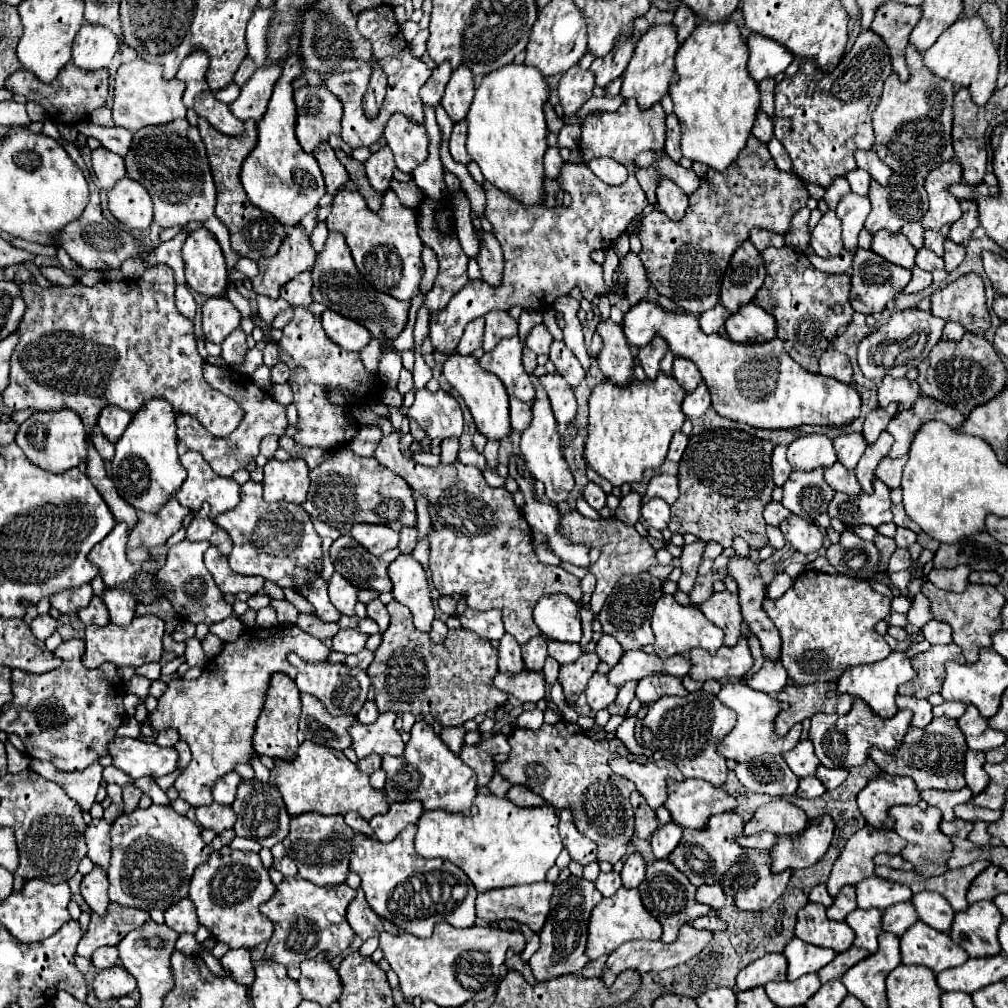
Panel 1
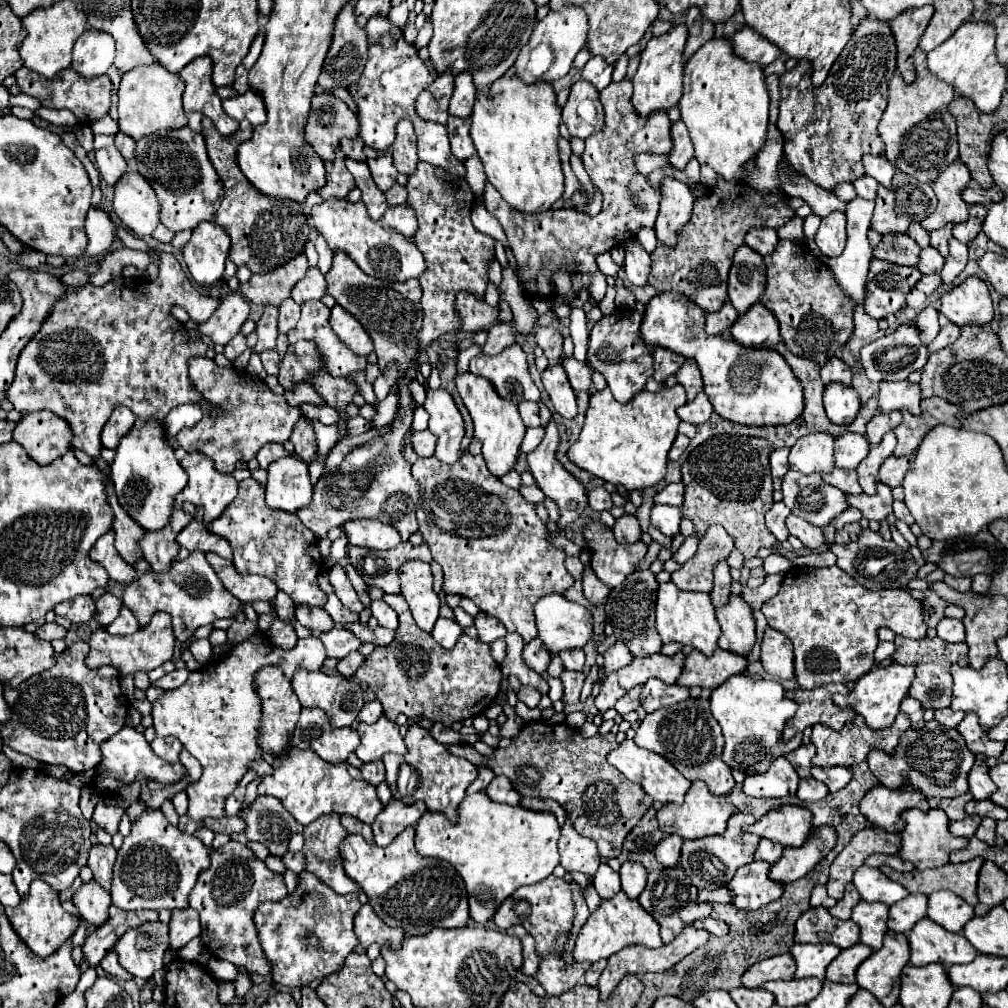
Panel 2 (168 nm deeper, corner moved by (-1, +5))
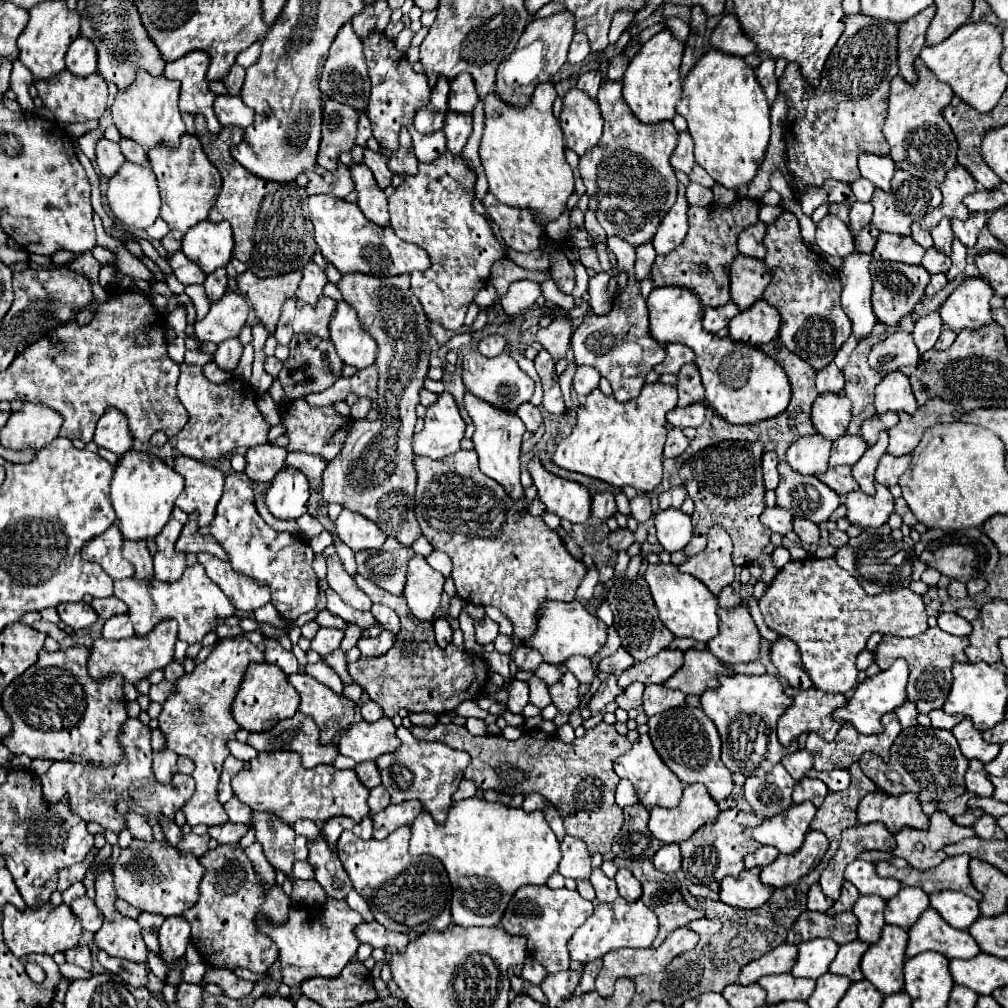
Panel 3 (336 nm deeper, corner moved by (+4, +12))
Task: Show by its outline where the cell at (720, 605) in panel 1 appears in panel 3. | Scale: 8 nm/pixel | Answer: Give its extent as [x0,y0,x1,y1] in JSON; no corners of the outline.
[707,607,761,663]

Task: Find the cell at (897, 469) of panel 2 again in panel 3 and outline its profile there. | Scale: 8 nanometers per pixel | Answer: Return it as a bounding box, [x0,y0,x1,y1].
[875,453,911,487]

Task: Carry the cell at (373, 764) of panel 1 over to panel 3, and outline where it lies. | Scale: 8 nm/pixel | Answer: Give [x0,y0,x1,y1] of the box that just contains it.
[355,763,381,789]

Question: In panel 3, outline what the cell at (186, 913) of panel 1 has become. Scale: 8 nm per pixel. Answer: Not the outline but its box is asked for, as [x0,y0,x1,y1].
[159,917,191,987]

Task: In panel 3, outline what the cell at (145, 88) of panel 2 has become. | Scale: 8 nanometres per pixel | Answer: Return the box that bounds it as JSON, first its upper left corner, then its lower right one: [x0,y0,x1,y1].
[111,71,185,149]

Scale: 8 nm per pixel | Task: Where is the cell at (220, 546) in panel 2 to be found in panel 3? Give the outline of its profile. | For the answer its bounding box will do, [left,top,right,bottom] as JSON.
[177,513,227,561]

